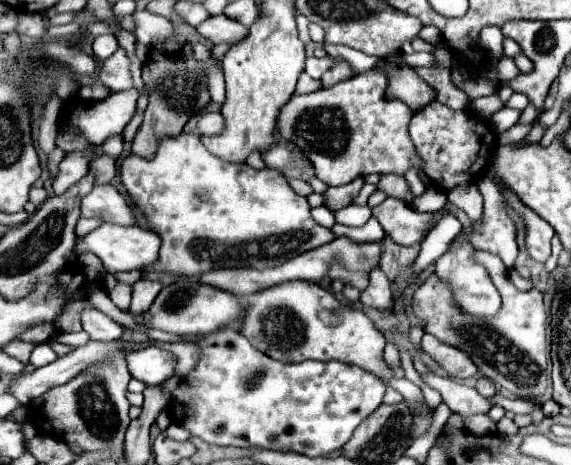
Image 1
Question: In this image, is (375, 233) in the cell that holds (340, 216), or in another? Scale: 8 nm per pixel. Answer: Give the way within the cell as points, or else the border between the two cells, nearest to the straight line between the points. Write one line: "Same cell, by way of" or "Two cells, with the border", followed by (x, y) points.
Two cells, with the border (336, 223), (340, 223), (346, 226), (358, 226), (360, 224), (367, 223), (367, 221), (372, 216)

